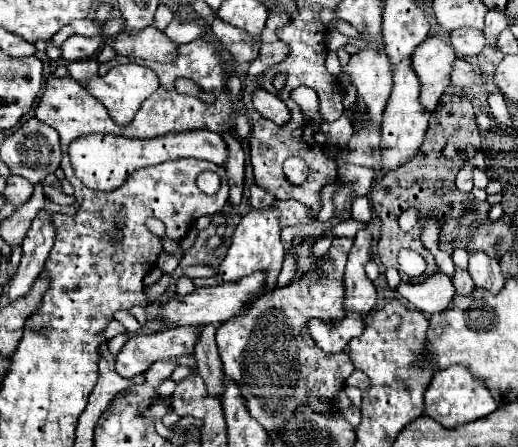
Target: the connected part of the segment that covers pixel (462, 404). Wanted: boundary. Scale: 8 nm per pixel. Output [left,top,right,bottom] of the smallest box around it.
[425,365,499,429]

